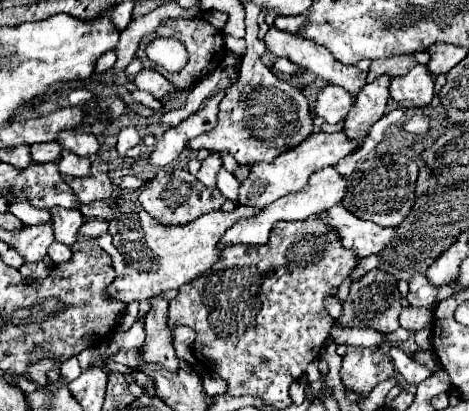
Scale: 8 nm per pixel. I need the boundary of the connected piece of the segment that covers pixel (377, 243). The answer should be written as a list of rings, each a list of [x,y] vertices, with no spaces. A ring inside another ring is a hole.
[[[342,204],[330,208],[330,212],[326,214],[326,222],[338,232],[342,244],[362,258],[386,250],[400,234],[398,228],[382,228],[374,222],[360,220]]]

